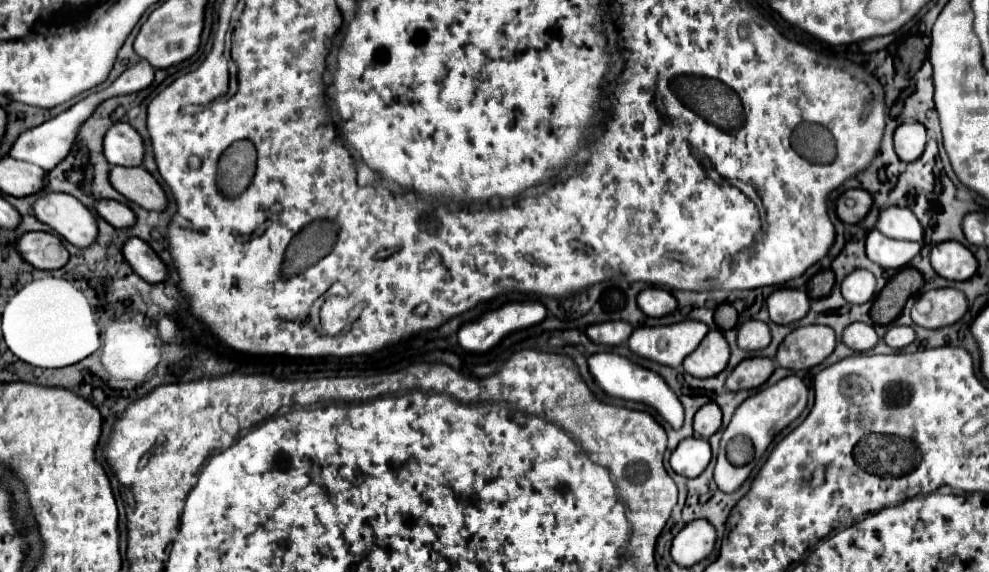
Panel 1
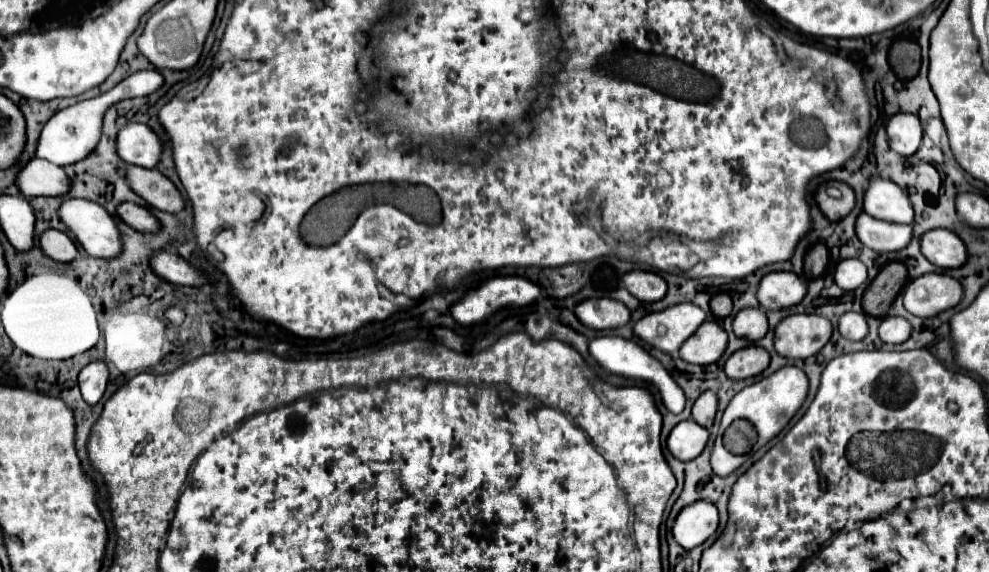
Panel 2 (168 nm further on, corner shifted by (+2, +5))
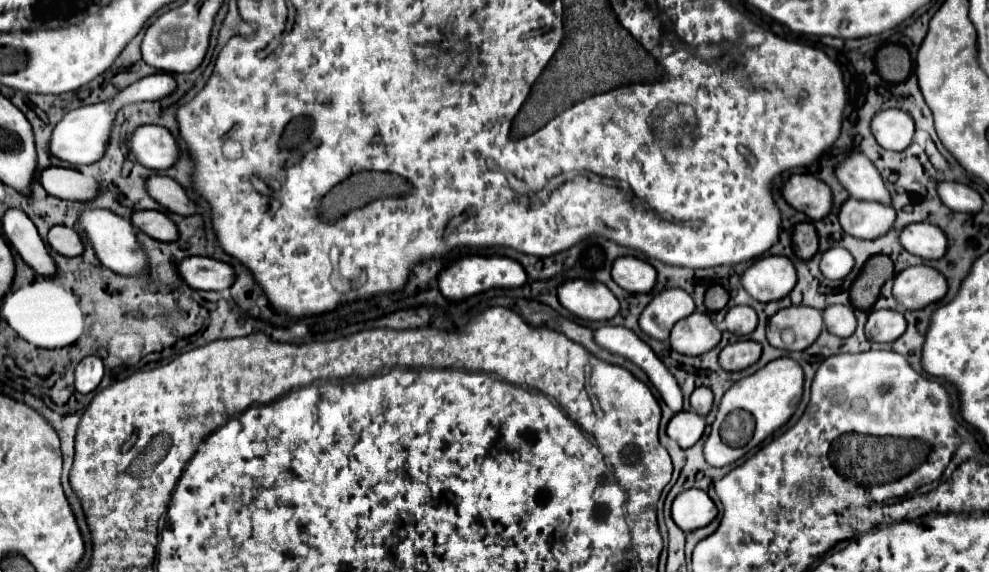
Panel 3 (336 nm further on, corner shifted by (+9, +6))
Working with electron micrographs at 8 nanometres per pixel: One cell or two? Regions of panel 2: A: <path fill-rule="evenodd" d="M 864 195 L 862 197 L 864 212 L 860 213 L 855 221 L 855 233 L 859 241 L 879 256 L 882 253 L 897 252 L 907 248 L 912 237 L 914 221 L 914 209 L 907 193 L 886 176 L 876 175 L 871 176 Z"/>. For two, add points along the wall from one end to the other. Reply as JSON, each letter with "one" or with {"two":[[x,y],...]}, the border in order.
{"A":{"two":[[864,212],[891,222],[911,224]]}}

